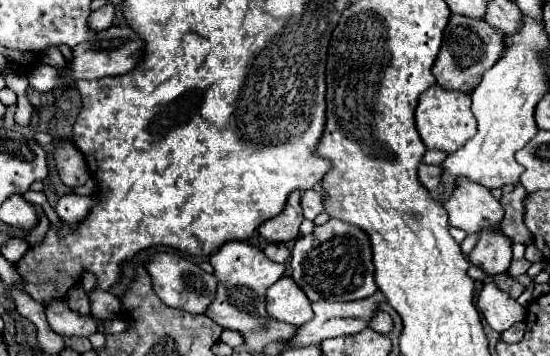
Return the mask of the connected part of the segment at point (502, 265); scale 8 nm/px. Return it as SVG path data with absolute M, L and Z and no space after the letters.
M499 230L499 232L483 232L479 236L477 246L469 254L471 264L481 266L489 276L507 272L511 264L511 240Z

